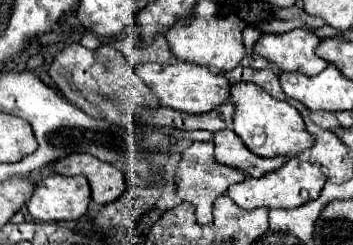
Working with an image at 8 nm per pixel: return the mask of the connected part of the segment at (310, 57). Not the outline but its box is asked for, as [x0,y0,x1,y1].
[256,28,328,76]

